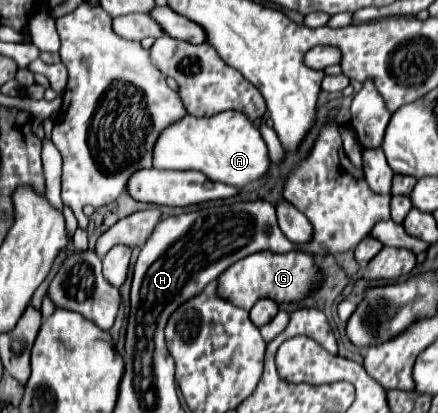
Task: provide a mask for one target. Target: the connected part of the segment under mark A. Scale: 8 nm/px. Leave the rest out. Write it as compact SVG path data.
M219 112L209 118L197 118L197 116L185 116L181 122L175 122L167 130L163 130L161 138L157 140L157 146L153 150L153 166L159 170L199 170L213 178L213 182L231 184L235 188L243 188L251 182L261 180L269 172L269 150L267 144L259 132L259 128L241 112Z

